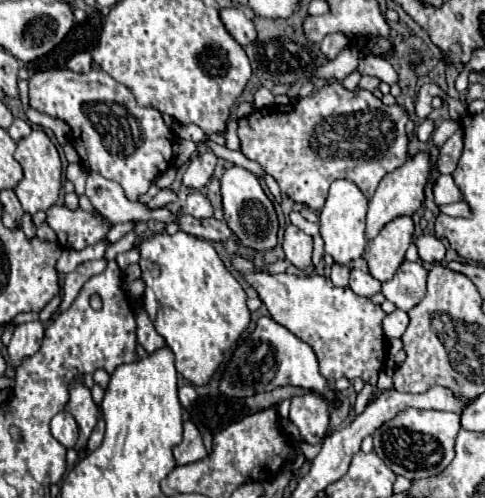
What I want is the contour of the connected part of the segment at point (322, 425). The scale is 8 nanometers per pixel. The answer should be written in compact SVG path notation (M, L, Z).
M312 393L292 397L290 419L306 443L322 443L328 429L328 403Z

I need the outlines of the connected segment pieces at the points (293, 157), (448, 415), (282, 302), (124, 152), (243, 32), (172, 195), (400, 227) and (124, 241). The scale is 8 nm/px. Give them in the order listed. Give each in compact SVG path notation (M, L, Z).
M340 83L324 85L310 97L298 99L288 105L268 105L264 109L256 109L254 113L238 119L238 139L240 151L254 159L264 167L268 175L276 179L282 193L286 193L292 201L308 205L314 211L324 207L328 187L334 179L350 179L354 181L362 193L370 199L380 183L380 179L398 169L408 157L408 135L406 135L408 113L400 105L386 107L380 99L376 99L370 91L360 91L354 95L346 91Z
M404 409L394 419L386 421L372 435L374 453L396 473L406 479L422 479L442 473L454 459L454 441L460 431L460 417L452 411L426 411L426 409Z
M232 253L230 263L246 279L246 283L258 291L272 319L314 349L320 363L320 373L330 383L340 377L346 377L350 381L360 377L364 381L376 383L378 371L384 367L384 359L388 353L382 331L382 319L386 313L380 305L374 305L368 297L352 293L348 287L336 287L324 275L272 275L258 269L254 265L254 259L240 253Z
M40 71L30 77L28 85L32 109L64 119L70 125L72 145L80 155L80 165L86 171L100 173L102 177L120 183L130 201L144 195L152 181L172 165L174 133L164 123L162 113L152 105L138 105L134 93L106 71Z
M230 7L230 9L222 9L220 11L220 17L228 29L228 33L244 47L248 43L252 43L256 39L256 29L254 29L254 23L236 7Z
M160 189L160 191L154 195L154 199L148 201L148 205L150 205L150 207L164 207L164 205L168 205L168 203L174 203L176 199L178 199L176 191L172 191L172 189Z
M398 217L390 221L368 245L370 251L366 251L368 271L374 279L380 283L390 281L398 267L404 261L406 249L412 243L414 235L414 223L410 217Z
M133 229L125 236L123 236L118 242L113 244L112 247L109 247L104 257L106 257L107 260L114 260L119 253L129 251L134 246L136 238L140 234L142 234L142 231L140 231L140 233L134 233Z

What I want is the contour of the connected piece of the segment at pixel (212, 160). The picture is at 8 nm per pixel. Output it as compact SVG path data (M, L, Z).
M206 153L206 155L198 155L196 159L190 161L190 167L188 171L184 173L184 185L188 189L196 189L200 191L202 187L208 185L210 177L212 177L212 171L214 171L214 165L216 165L216 155L214 153Z

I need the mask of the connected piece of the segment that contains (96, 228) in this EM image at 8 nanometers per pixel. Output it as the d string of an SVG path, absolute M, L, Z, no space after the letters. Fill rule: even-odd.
M54 205L46 211L46 223L54 229L58 245L64 249L82 249L104 237L104 229L112 229L112 223L98 211L68 209L66 205Z

